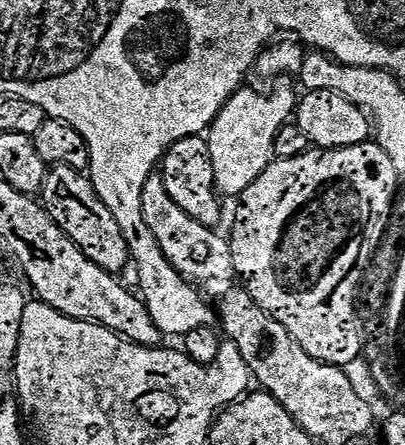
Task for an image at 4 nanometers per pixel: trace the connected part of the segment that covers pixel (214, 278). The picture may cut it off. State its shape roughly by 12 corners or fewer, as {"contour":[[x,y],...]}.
{"contour":[[142,189],[142,217],[189,283],[223,293],[237,282],[231,242],[166,193]]}

